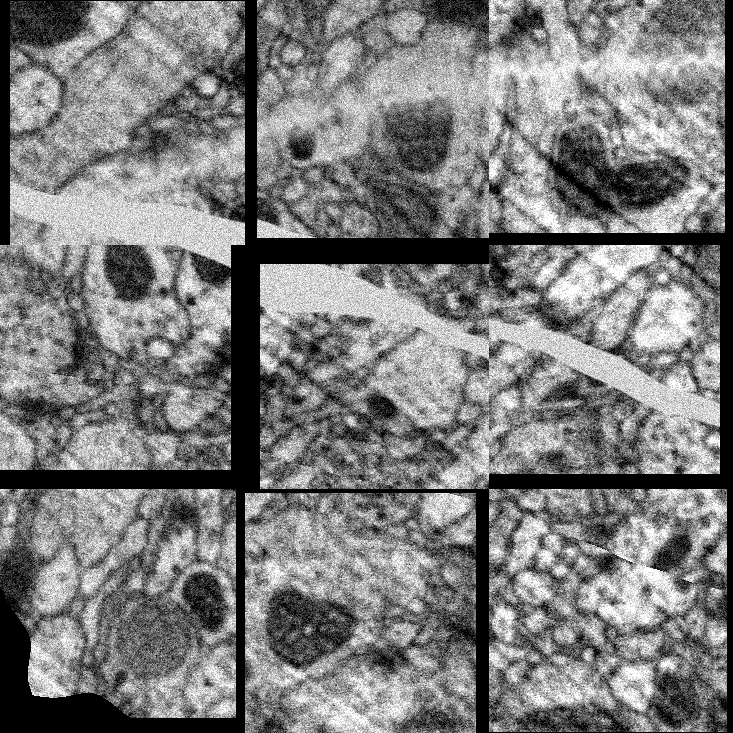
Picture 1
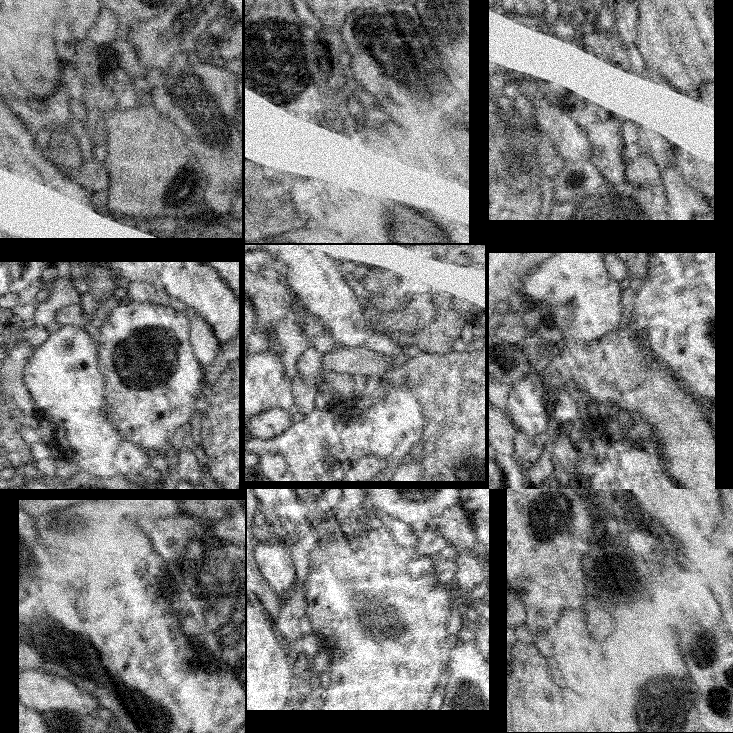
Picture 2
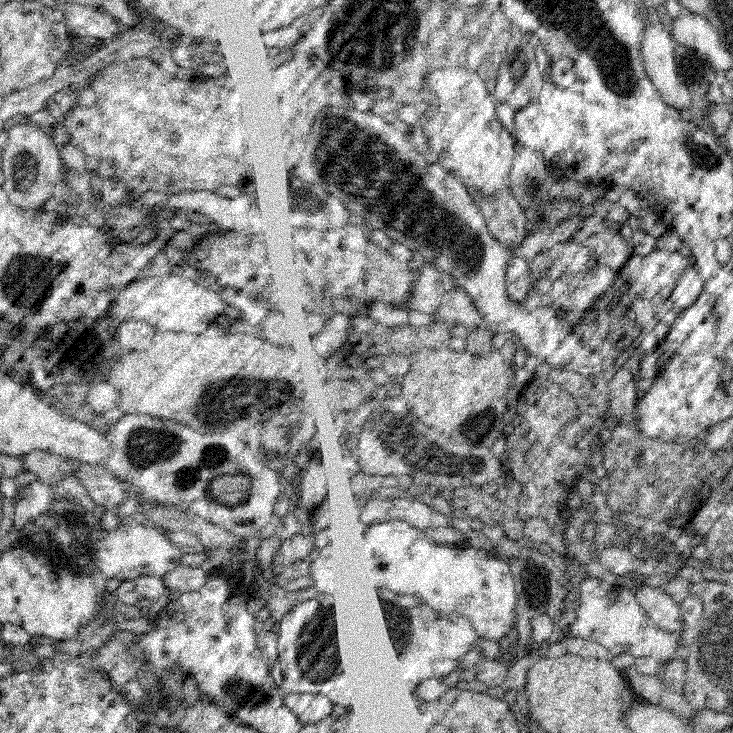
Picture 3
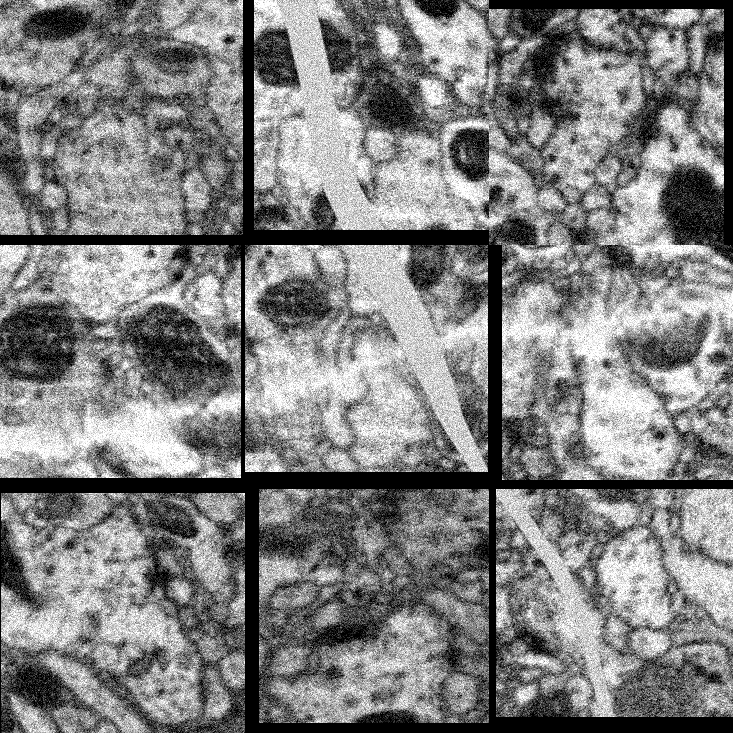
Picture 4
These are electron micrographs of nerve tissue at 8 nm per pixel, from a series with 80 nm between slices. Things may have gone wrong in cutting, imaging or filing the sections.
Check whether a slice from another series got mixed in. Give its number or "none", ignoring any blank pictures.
none

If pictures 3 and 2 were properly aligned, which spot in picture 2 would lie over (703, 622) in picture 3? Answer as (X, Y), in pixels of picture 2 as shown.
(589, 196)

